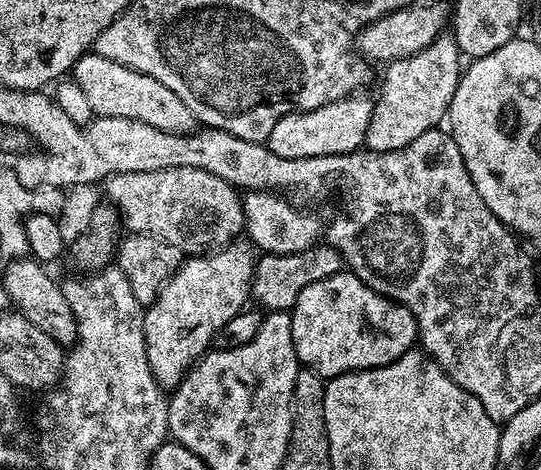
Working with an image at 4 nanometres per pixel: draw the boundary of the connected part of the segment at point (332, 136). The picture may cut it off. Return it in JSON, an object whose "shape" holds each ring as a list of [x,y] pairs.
{"shape":[[[352,95],[345,99],[337,99],[333,103],[325,103],[325,107],[317,107],[304,113],[290,113],[281,119],[273,131],[269,131],[265,142],[273,155],[281,155],[281,159],[309,159],[313,155],[341,155],[356,152],[365,142],[365,131],[369,129],[372,98],[364,95]]]}

